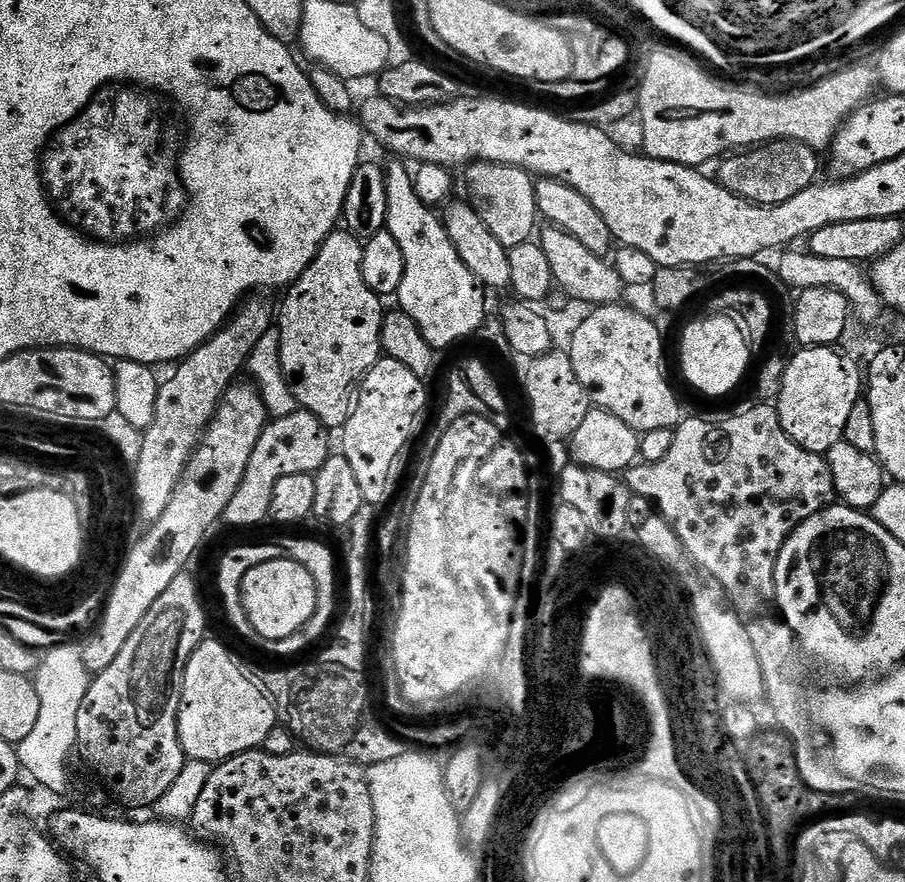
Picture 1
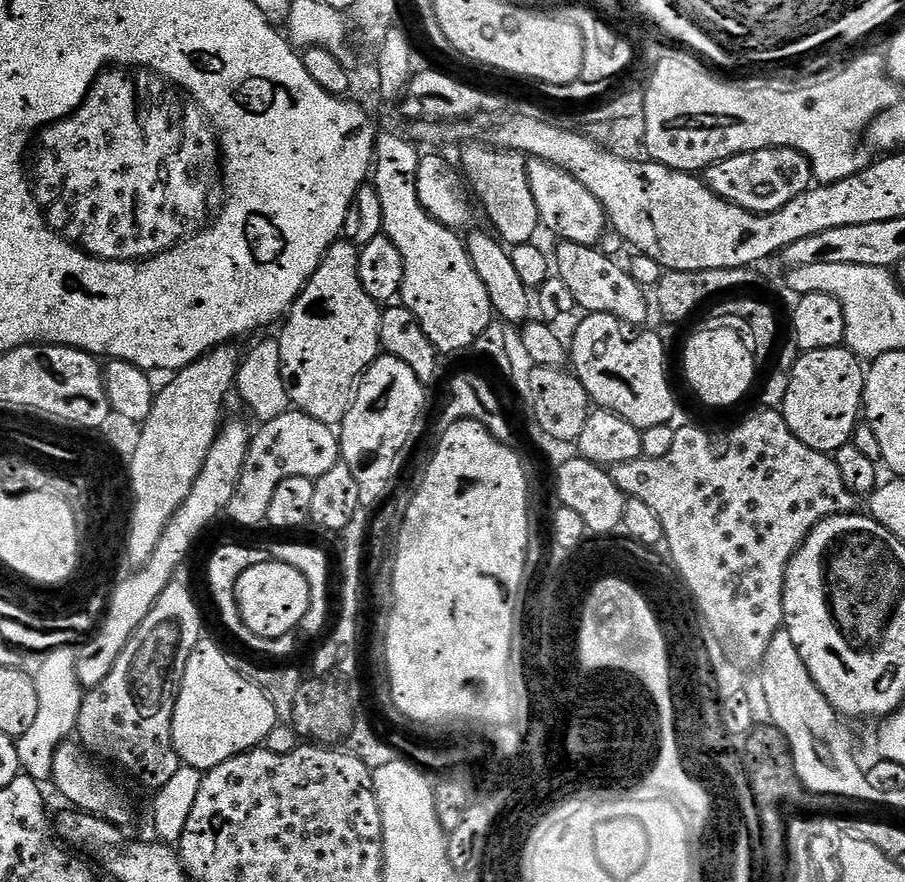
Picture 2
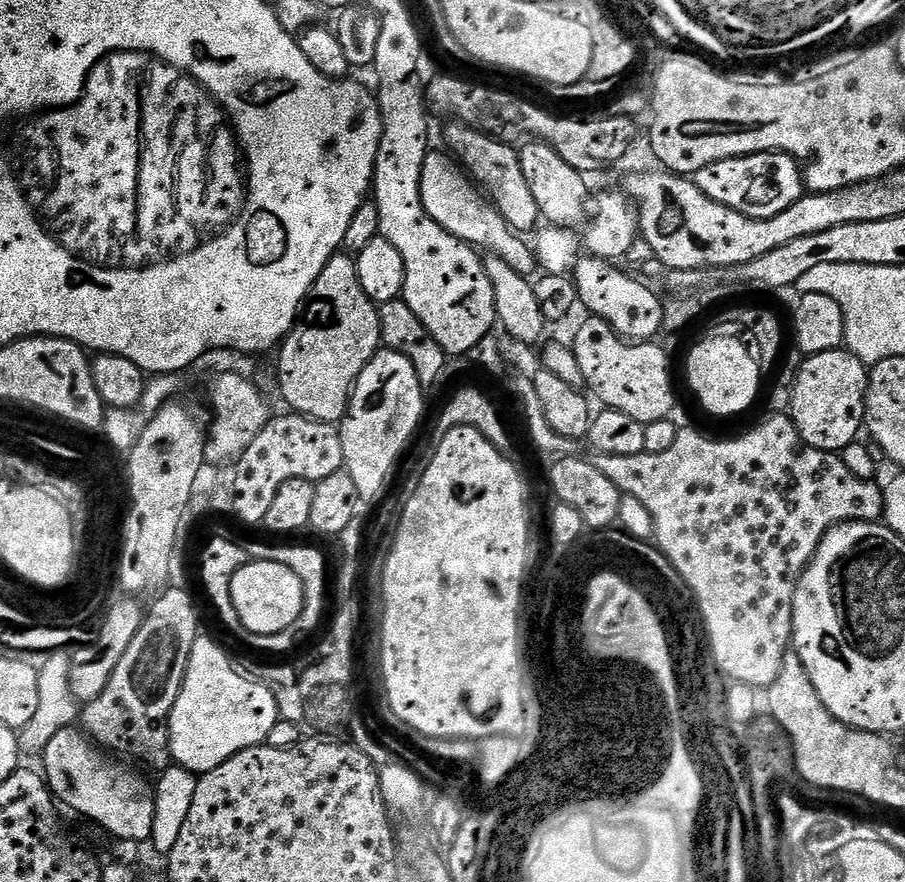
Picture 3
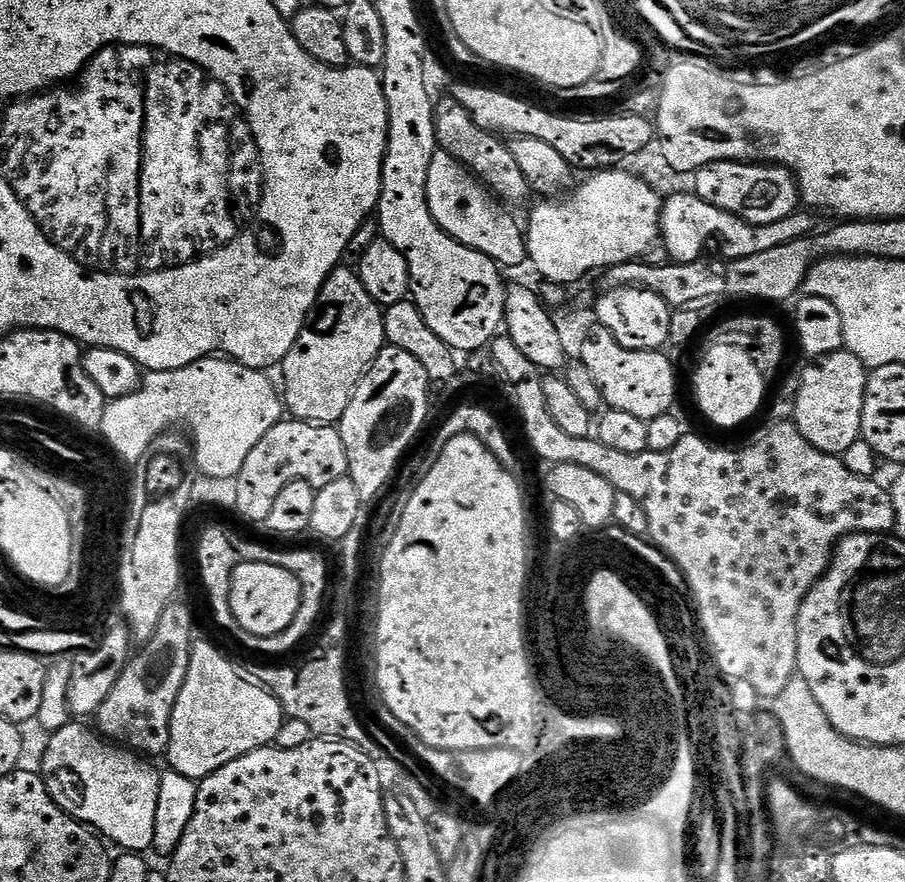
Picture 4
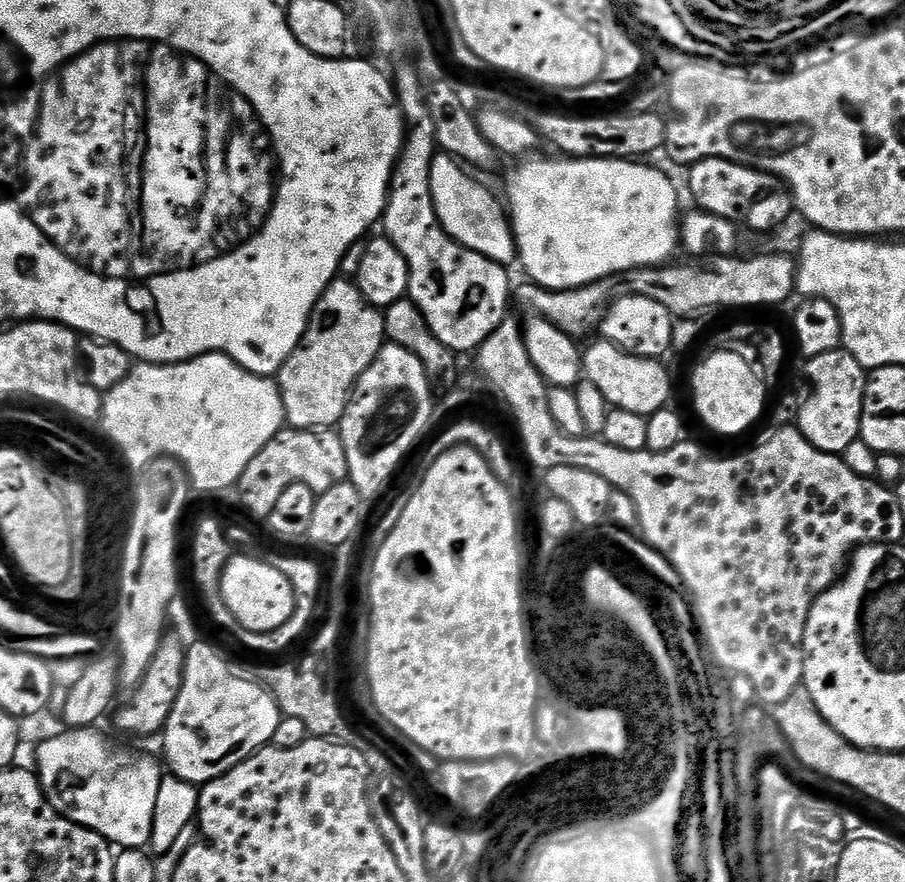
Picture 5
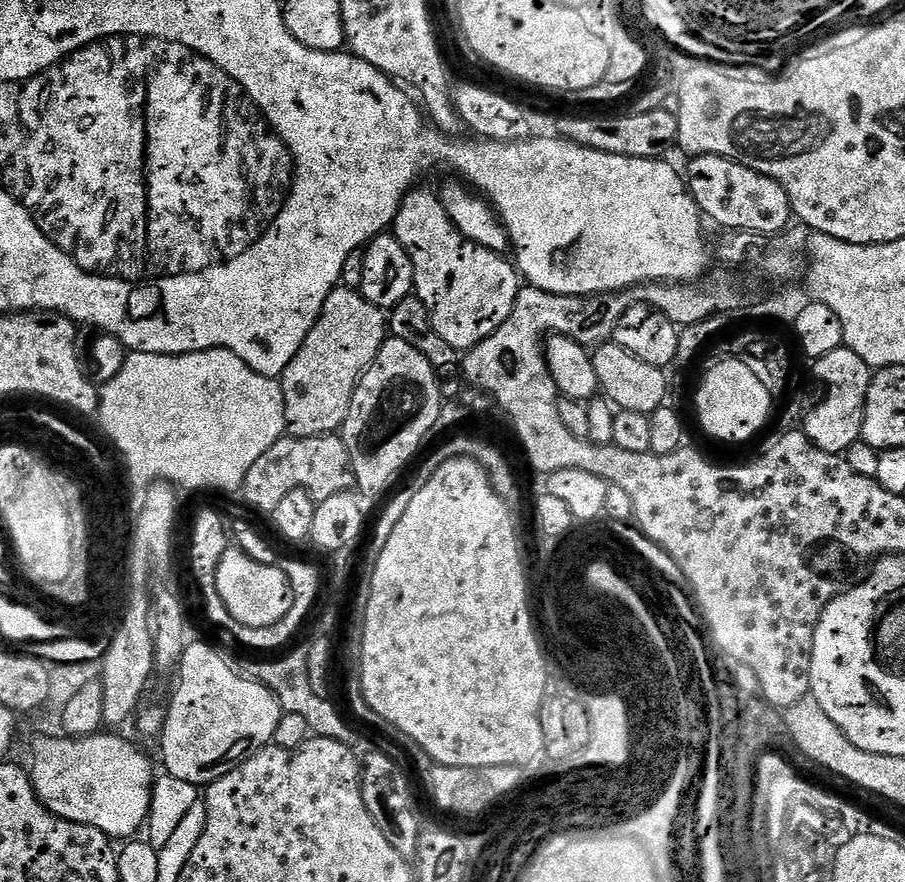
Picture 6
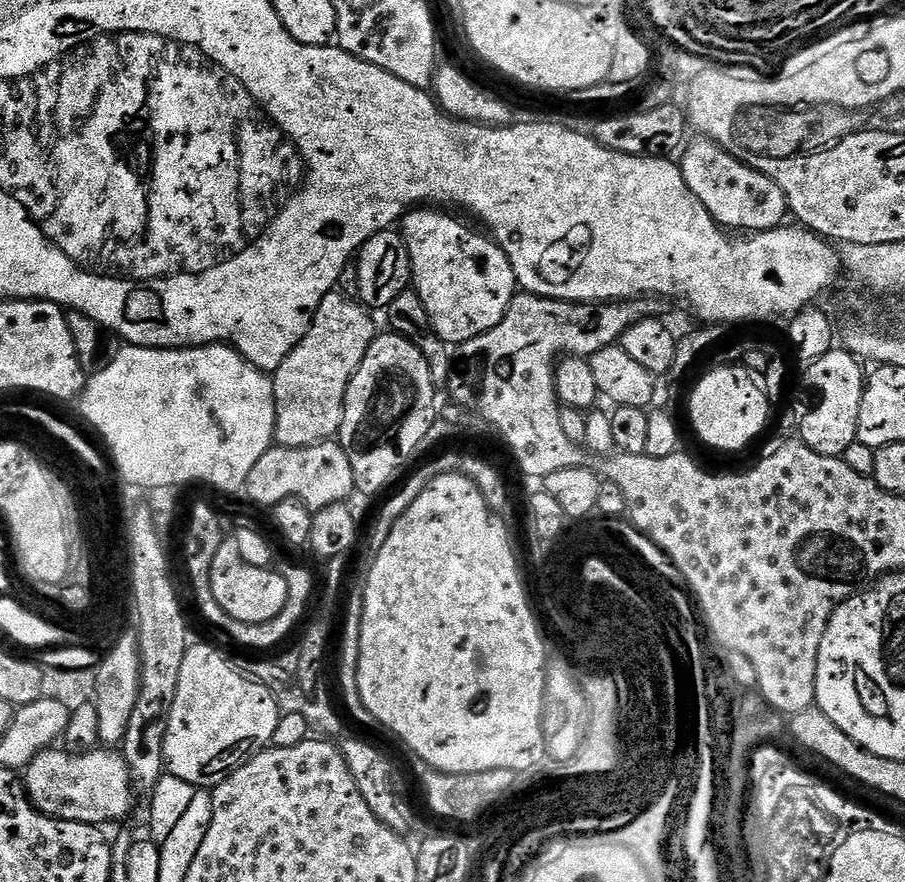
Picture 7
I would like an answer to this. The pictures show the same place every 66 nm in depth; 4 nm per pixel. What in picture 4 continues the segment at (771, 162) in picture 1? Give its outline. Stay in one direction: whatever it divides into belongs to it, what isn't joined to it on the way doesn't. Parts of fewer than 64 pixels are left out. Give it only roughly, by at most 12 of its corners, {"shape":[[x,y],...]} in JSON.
{"shape":[[719,160],[691,180],[698,198],[752,224],[801,203],[775,164]]}

